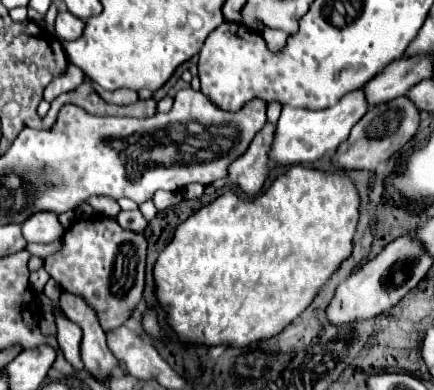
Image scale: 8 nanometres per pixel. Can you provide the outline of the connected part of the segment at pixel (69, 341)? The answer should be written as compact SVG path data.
M54 312L54 320L56 320L56 338L60 344L60 350L64 352L66 360L72 362L74 368L82 370L84 364L80 360L80 338L82 338L82 330L62 312Z

